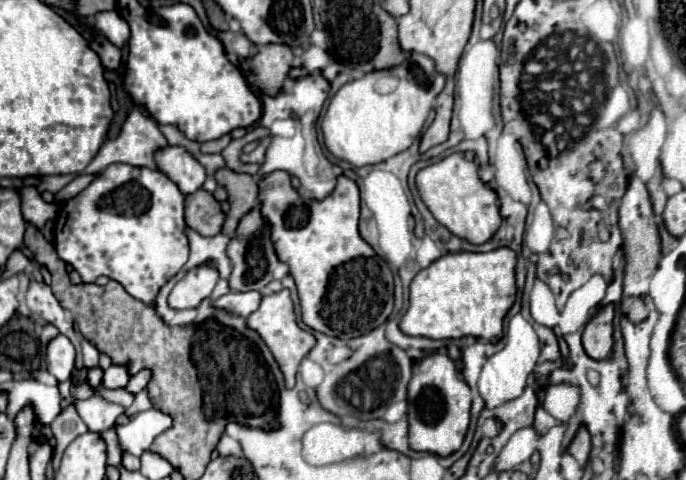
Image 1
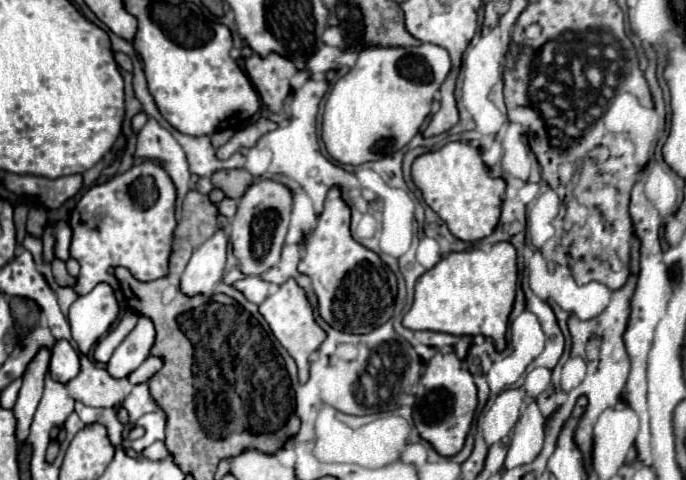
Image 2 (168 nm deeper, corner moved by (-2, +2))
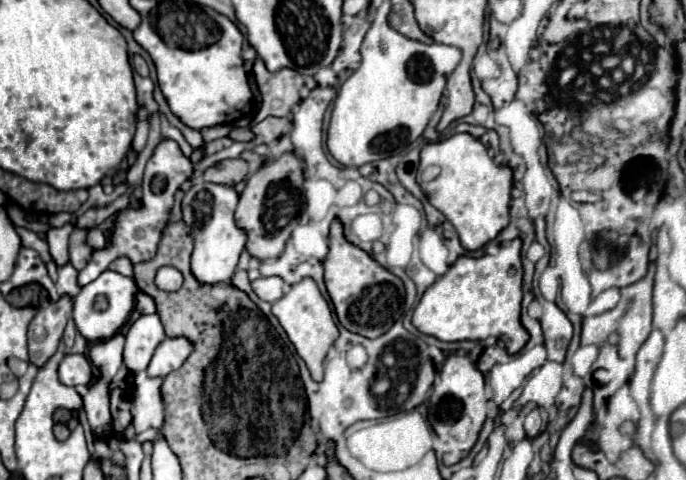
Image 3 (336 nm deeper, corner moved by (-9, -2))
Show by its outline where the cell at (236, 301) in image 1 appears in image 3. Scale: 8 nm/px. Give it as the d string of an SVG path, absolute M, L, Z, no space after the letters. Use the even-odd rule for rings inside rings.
M271 276L271 278L257 278L251 282L251 288L253 292L265 300L265 302L275 302L283 296L285 292L285 282L277 276Z

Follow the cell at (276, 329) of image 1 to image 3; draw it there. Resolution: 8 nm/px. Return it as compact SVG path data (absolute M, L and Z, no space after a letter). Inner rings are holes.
M303 278L301 282L289 286L285 296L281 300L273 302L271 310L277 316L277 320L281 322L283 330L289 336L289 340L293 342L297 354L305 360L305 364L307 364L307 368L311 372L311 378L315 382L321 382L323 380L323 360L325 360L325 354L331 348L331 344L337 340L339 330L337 330L337 326L333 322L331 308L327 304L327 300L321 296L317 284L311 278Z

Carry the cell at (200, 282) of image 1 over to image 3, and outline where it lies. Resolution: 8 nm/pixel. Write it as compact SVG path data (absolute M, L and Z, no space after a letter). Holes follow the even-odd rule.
M195 182L183 198L183 220L191 226L191 234L195 236L191 272L201 284L229 282L235 272L239 254L245 248L245 234L235 226L237 202L239 196L233 188L211 182Z

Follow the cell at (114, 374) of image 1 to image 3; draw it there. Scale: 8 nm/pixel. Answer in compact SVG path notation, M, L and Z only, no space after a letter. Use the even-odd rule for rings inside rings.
M157 314L139 316L131 324L125 338L127 338L127 342L125 342L123 362L127 366L127 372L129 374L143 372L149 366L149 360L151 360L155 348L165 340L163 324Z

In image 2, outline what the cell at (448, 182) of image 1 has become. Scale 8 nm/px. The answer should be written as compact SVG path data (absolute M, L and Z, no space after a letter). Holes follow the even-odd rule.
M448 142L440 150L420 154L412 164L412 180L422 192L424 202L448 224L458 240L474 242L494 232L500 220L506 182L488 176L478 148L466 142Z

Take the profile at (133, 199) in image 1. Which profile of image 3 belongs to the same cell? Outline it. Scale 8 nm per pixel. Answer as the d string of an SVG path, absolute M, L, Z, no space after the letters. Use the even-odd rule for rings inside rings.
M161 140L161 144L157 146L157 152L147 162L147 168L145 168L145 174L143 174L143 182L141 182L139 206L137 208L129 206L129 208L119 210L115 214L109 246L103 248L103 250L93 250L89 264L79 272L77 284L81 288L87 286L99 274L103 274L113 260L117 260L121 256L129 258L133 264L151 260L155 256L155 252L157 252L157 246L159 246L159 240L161 240L161 230L169 222L169 216L171 216L171 210L173 210L173 202L175 202L175 192L179 190L179 186L187 178L191 178L191 174L193 174L193 164L177 148L177 142L173 142L173 140Z

